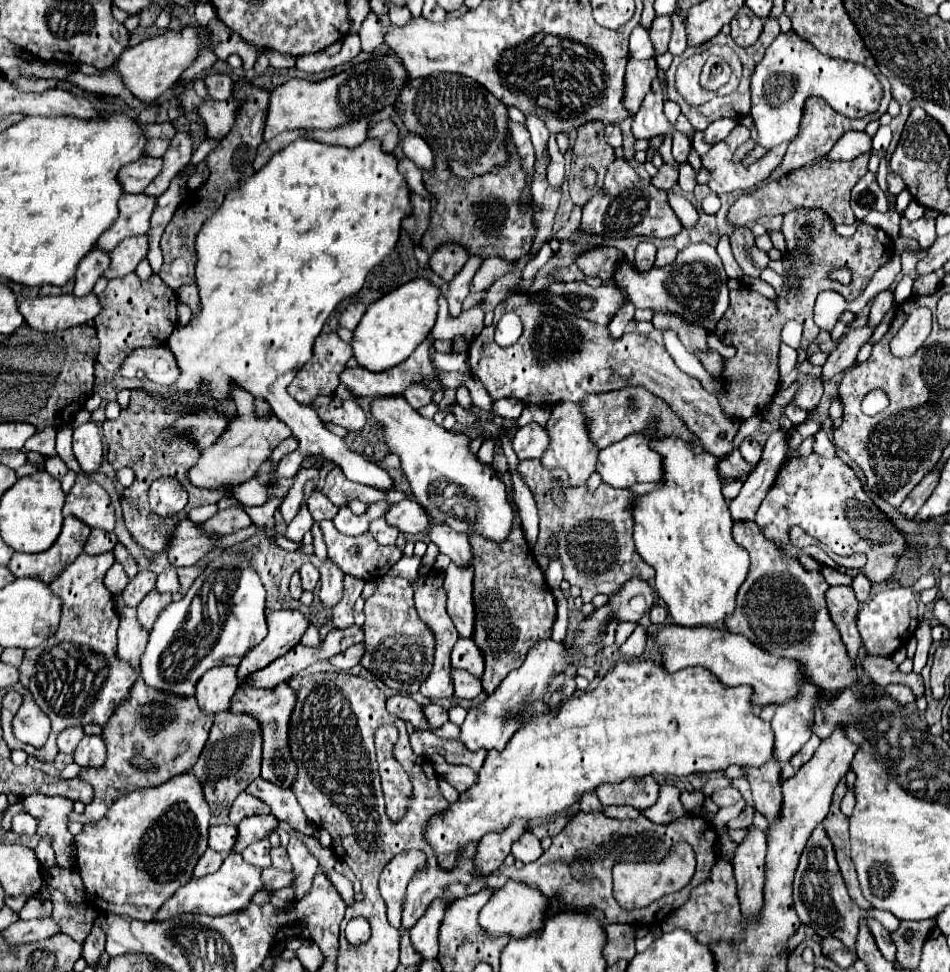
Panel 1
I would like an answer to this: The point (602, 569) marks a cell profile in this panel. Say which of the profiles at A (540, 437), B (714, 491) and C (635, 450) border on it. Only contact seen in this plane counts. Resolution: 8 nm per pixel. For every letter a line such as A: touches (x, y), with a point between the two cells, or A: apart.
A: touches (530, 459)
B: touches (634, 542)
C: touches (614, 487)

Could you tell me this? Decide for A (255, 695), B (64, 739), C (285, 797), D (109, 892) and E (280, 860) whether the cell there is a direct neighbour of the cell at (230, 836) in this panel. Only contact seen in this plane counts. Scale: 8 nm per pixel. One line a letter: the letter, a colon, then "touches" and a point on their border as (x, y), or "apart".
A: apart
B: apart
C: apart
D: touches (207, 836)
E: apart

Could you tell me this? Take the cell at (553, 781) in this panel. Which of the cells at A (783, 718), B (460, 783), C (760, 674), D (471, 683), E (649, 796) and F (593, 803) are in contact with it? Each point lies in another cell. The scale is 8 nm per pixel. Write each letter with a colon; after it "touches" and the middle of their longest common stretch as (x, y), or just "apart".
A: touches (773, 739)
B: touches (472, 786)
C: touches (710, 673)
D: apart
E: touches (621, 781)
F: touches (584, 794)

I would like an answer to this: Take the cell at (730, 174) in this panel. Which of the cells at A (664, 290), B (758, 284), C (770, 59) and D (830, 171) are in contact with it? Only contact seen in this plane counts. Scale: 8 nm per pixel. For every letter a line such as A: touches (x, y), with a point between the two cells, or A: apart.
A: apart
B: apart
C: touches (777, 145)
D: touches (755, 187)

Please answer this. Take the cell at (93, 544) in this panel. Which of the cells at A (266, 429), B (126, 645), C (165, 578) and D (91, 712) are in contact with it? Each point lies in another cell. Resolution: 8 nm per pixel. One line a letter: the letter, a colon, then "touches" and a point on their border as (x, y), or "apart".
A: apart
B: apart
C: apart
D: touches (96, 555)

